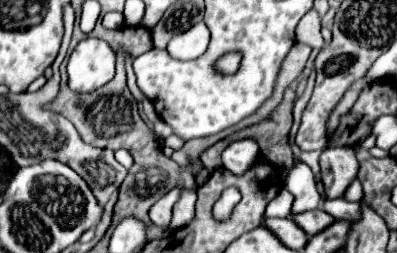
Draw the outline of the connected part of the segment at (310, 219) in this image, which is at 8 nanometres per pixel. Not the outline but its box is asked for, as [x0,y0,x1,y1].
[292,208,334,236]

